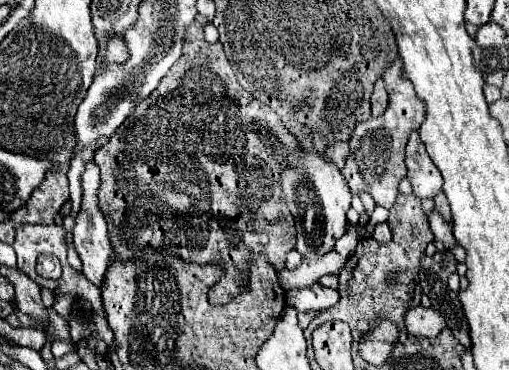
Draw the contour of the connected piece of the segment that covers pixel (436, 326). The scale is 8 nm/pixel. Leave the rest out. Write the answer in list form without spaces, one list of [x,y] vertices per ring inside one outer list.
[[[421,305],[407,311],[405,321],[407,321],[405,323],[407,333],[415,337],[435,337],[445,329],[445,323],[447,323],[439,311],[435,311],[433,307],[421,307]]]

